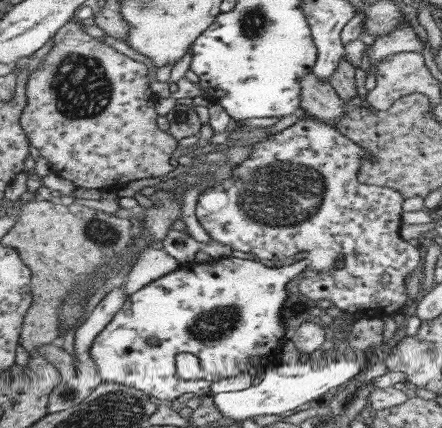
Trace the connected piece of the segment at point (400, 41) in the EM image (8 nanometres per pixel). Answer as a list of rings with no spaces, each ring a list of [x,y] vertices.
[[[400,23],[388,34],[374,36],[370,50],[366,52],[369,60],[369,70],[375,72],[377,64],[387,56],[397,52],[420,52],[423,42],[416,32],[406,23]]]

